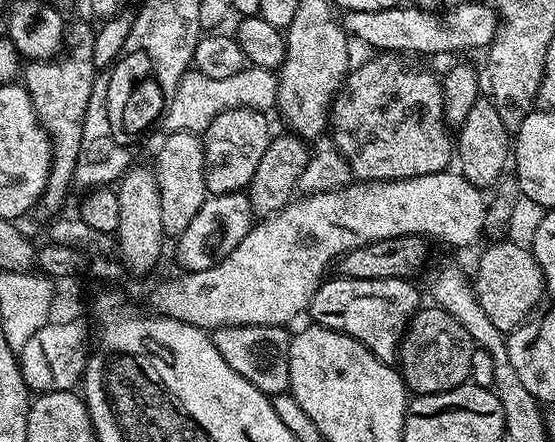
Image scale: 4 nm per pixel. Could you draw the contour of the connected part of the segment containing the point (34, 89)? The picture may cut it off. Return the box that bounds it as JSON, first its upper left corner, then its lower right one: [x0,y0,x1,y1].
[23,24,97,201]

